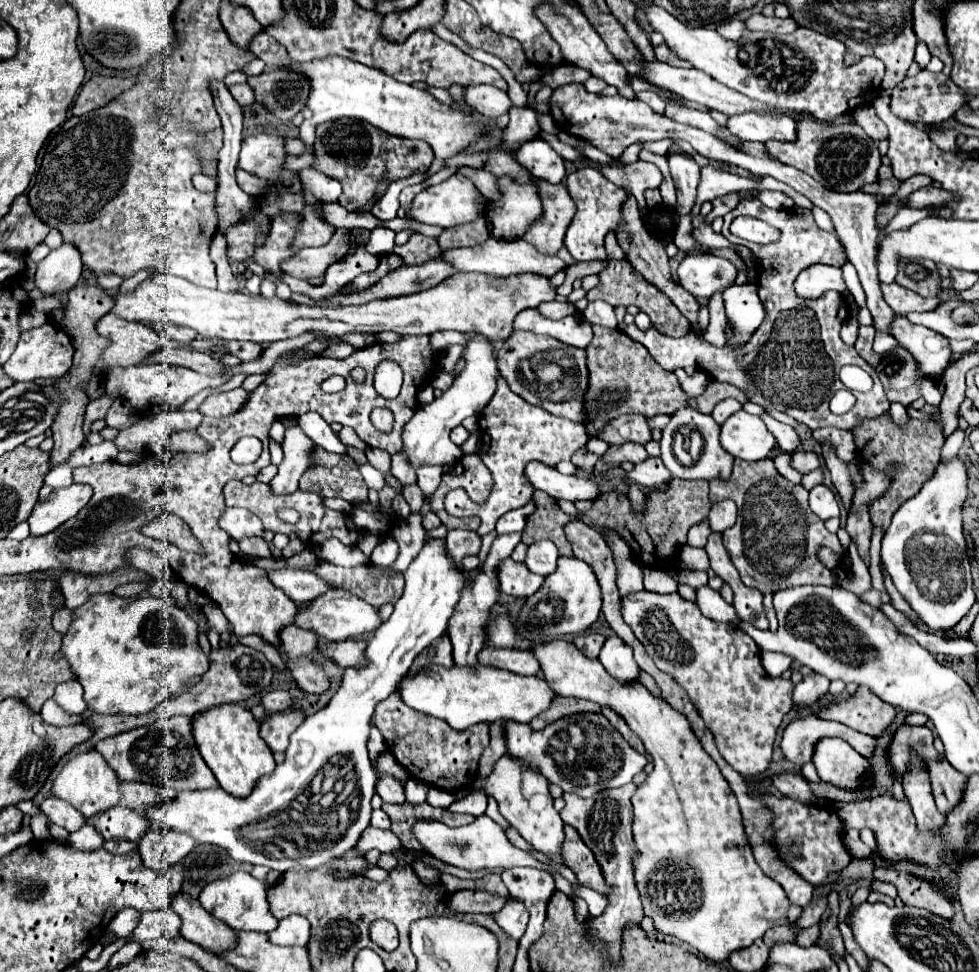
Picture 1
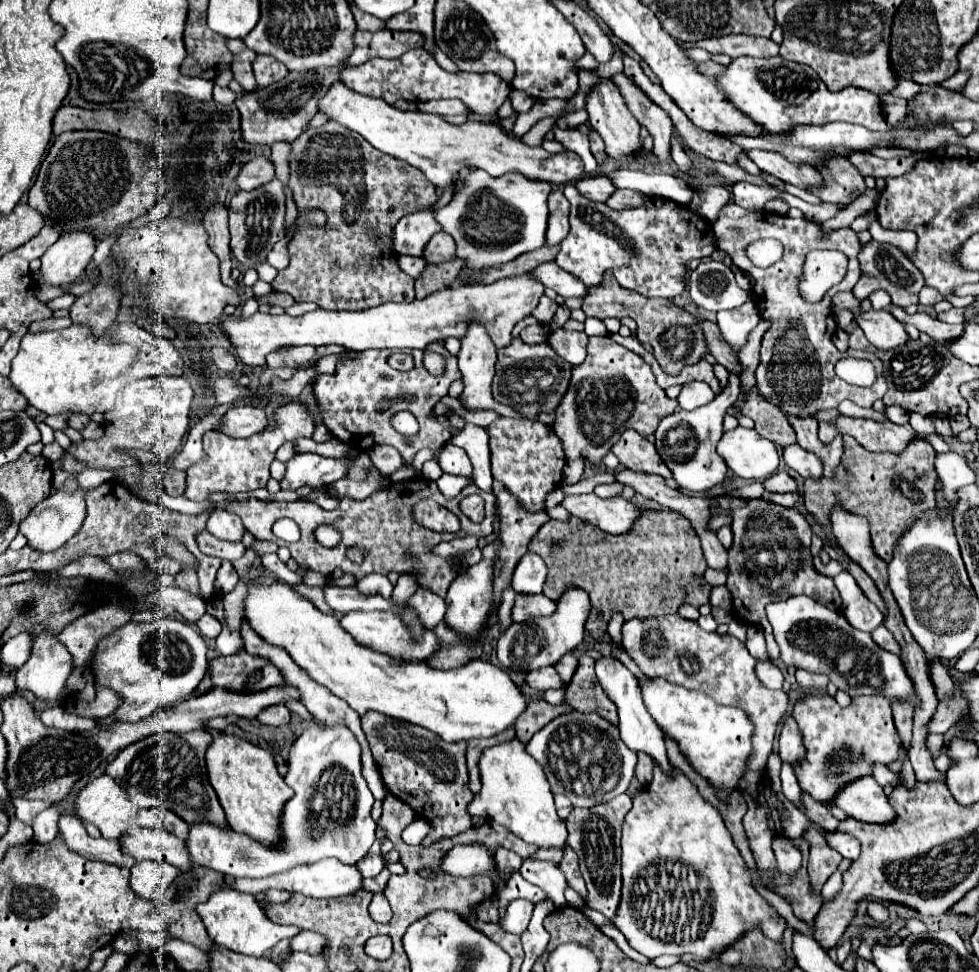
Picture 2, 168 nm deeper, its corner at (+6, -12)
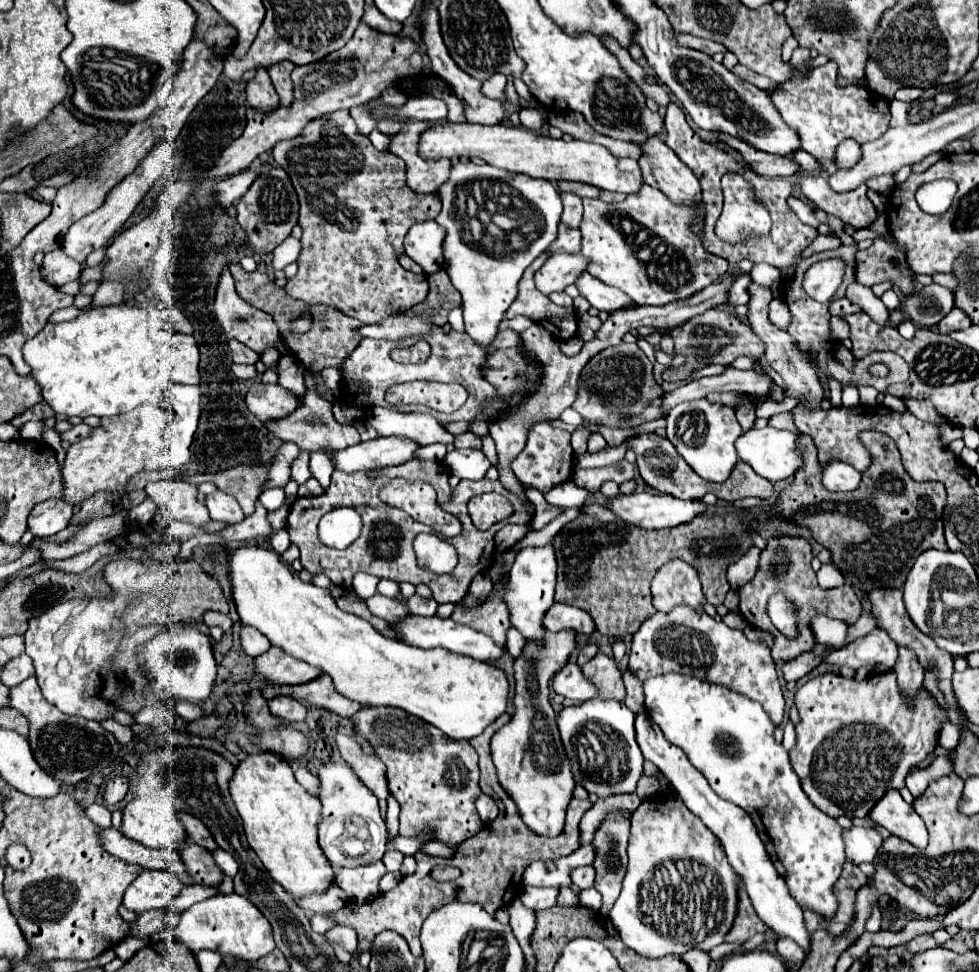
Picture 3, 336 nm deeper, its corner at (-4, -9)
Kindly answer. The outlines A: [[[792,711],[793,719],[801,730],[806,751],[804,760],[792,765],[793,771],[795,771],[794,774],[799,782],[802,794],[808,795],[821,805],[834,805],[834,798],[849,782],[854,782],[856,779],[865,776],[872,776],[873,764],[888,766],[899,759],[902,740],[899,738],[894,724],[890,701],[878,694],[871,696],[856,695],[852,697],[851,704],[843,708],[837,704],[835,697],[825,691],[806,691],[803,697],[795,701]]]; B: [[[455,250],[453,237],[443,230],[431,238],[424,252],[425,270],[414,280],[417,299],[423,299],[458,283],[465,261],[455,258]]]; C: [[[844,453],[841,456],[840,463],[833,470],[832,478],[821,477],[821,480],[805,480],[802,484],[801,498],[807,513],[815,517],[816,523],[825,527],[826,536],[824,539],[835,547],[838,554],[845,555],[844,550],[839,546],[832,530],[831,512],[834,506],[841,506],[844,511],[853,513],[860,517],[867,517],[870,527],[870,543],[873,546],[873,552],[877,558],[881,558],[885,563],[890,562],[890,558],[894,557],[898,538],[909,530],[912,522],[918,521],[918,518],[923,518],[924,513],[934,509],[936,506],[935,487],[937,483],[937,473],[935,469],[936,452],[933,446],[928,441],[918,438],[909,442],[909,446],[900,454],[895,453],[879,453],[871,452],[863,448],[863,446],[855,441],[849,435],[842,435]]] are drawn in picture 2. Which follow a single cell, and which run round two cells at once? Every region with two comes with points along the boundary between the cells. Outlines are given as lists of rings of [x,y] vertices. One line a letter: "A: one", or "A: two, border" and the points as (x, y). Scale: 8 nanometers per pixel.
A: one
B: two, border (455, 259), (440, 262), (426, 264)
C: one

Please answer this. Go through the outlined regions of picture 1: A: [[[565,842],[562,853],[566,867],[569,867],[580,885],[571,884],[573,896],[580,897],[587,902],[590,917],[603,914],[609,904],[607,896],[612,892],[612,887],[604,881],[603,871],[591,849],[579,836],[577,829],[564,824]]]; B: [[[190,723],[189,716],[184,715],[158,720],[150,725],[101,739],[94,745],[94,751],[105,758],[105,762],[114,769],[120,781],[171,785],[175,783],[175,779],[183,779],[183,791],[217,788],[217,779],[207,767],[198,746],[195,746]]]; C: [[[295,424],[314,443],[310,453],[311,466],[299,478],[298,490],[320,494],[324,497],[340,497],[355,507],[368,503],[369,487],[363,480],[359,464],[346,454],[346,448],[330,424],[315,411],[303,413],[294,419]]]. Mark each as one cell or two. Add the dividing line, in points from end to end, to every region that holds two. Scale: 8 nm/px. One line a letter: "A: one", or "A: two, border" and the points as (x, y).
A: two, border (580, 885), (589, 886), (606, 896)
B: one
C: two, border (314, 446), (322, 446), (329, 451), (345, 454)

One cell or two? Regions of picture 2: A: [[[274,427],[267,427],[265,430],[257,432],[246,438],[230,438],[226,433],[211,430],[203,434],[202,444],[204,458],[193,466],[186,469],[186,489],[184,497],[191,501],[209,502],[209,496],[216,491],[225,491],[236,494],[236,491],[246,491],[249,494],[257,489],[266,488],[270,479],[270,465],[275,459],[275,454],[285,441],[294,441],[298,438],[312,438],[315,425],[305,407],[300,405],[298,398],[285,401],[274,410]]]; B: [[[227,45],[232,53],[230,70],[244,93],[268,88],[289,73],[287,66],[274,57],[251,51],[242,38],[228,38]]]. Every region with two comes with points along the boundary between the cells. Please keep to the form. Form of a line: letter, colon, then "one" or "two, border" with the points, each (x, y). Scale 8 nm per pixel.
A: one
B: two, border (257, 55), (251, 67), (259, 88)

